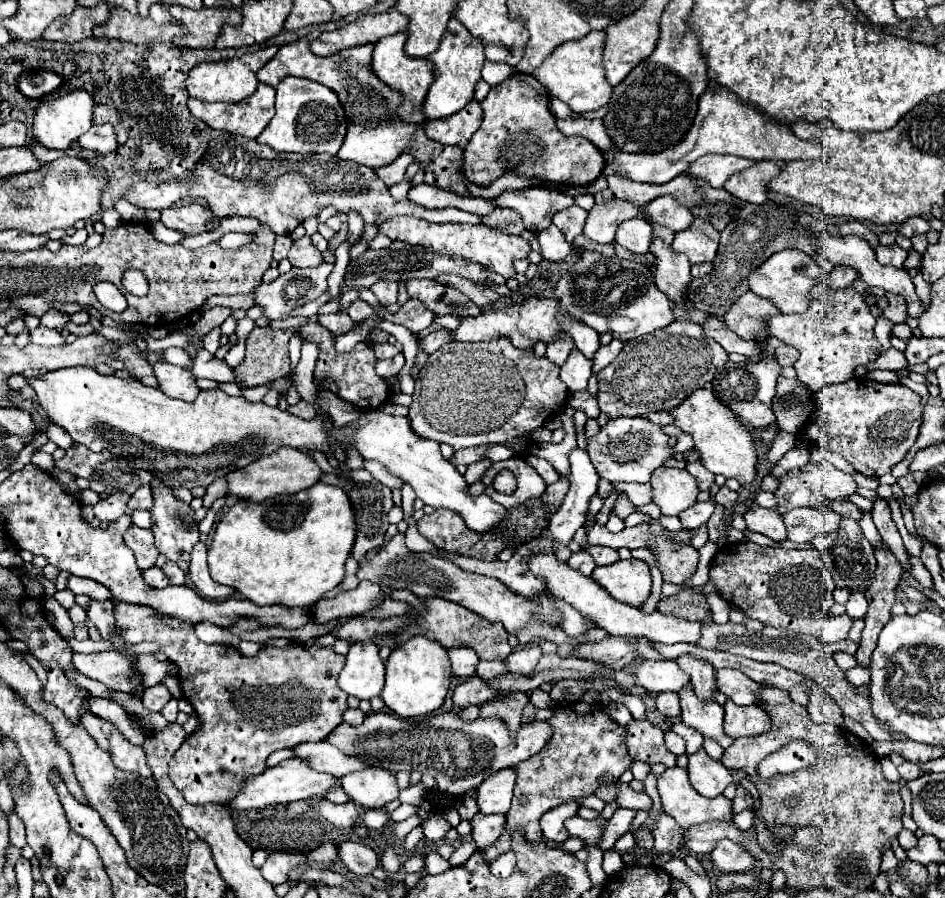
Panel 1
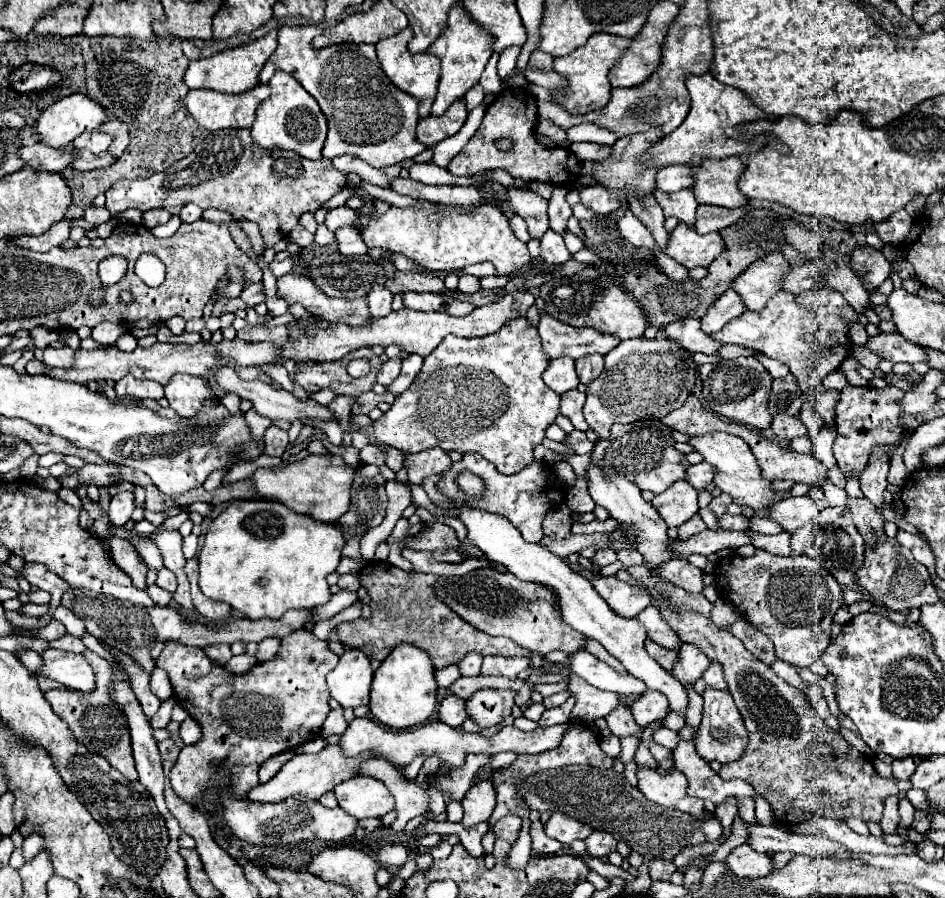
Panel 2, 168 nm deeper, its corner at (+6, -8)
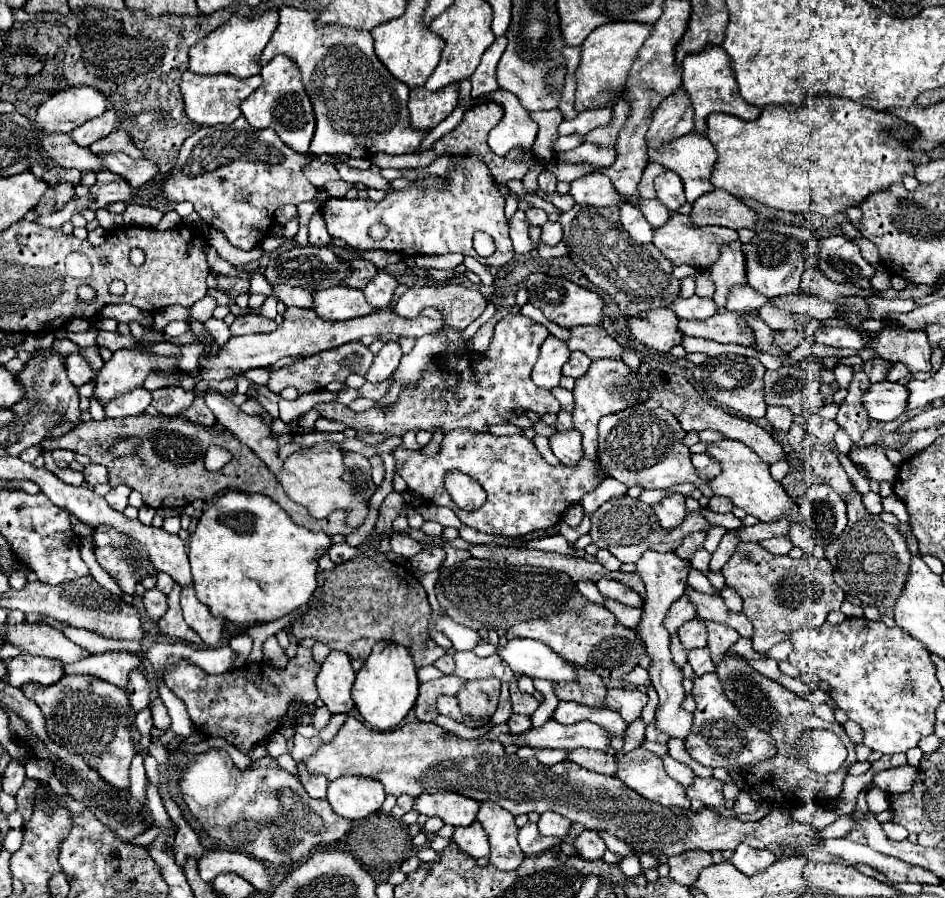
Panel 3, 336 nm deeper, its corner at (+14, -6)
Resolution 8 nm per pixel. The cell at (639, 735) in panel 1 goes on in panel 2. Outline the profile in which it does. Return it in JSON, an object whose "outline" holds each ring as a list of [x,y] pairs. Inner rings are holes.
{"outline":[[[620,702],[610,714],[604,716],[606,722],[608,722],[608,728],[614,736],[618,738],[624,738],[624,736],[630,736],[630,734],[636,734],[636,736],[642,736],[642,728],[636,724],[636,720],[632,718],[632,712],[630,712],[630,706]]]}

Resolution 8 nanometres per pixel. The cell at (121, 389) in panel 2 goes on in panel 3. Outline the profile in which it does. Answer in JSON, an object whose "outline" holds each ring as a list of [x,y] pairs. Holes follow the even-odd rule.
{"outline":[[[136,388],[128,394],[120,394],[120,398],[114,398],[106,406],[108,418],[124,418],[124,416],[136,416],[142,414],[148,404],[152,402],[152,396],[146,388]]]}

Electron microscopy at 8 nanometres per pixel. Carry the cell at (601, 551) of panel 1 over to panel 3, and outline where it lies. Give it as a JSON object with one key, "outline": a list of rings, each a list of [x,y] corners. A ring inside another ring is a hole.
{"outline":[[[598,550],[596,560],[598,560],[604,568],[608,568],[608,570],[620,570],[620,566],[622,566],[622,562],[620,562],[616,556],[612,556],[608,550]]]}

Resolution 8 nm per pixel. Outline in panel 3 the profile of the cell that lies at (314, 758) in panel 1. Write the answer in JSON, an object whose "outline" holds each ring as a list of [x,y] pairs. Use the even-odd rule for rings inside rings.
{"outline":[[[436,792],[420,794],[418,798],[414,798],[412,808],[426,816],[438,816],[444,820],[444,824],[450,826],[468,826],[476,820],[480,804],[456,792]]]}

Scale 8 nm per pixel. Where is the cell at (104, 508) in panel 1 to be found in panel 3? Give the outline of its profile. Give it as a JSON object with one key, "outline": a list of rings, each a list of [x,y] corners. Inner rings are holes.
{"outline":[[[116,486],[116,488],[112,488],[104,498],[106,498],[106,502],[108,502],[114,510],[124,512],[124,508],[128,506],[128,494],[130,494],[130,488],[128,488],[128,486]]]}

